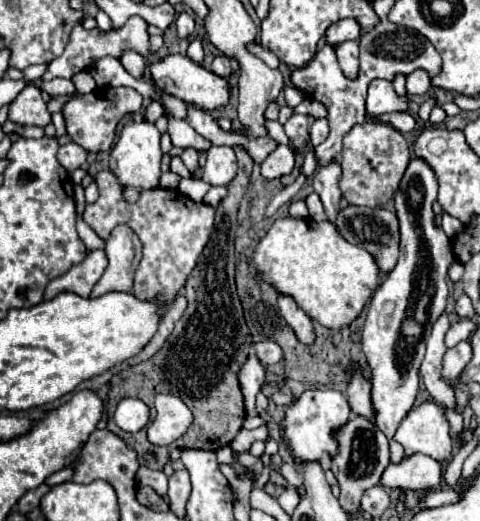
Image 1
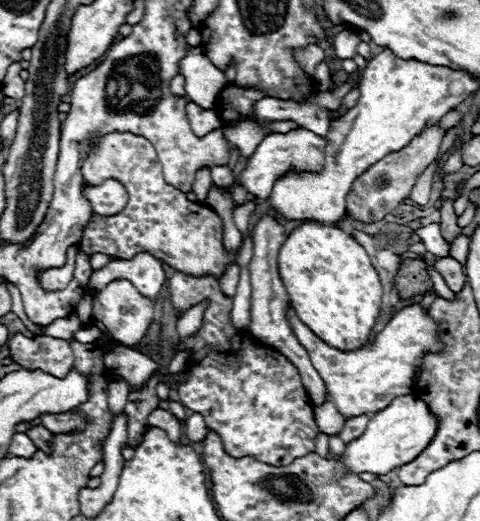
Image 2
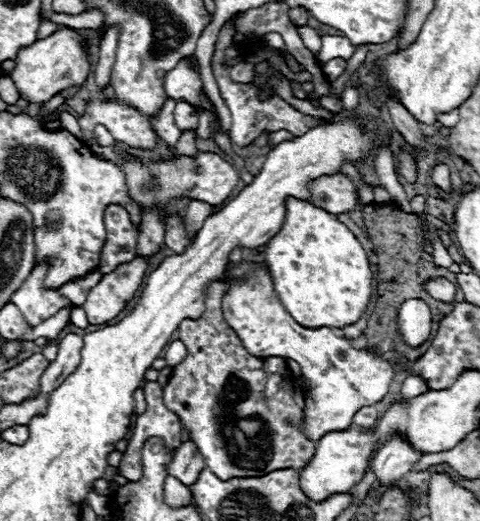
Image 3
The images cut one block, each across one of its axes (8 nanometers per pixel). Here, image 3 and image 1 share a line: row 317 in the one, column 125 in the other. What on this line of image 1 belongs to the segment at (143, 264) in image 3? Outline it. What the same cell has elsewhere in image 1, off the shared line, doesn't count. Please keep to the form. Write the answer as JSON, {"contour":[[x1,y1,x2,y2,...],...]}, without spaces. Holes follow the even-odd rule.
{"contour":[[98,88,90,94,76,94,62,106,62,116,66,124,66,133,72,142,86,148,90,154,110,150,116,138,118,122,128,114,138,114,142,110,142,96,134,88]]}

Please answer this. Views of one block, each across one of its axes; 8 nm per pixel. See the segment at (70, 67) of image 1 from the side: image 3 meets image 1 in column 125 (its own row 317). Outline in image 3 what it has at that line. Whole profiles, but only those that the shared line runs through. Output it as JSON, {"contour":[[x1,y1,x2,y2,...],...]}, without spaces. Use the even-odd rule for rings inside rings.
{"contour":[[44,260,42,264,36,264,30,276,24,280,24,284,10,298,10,302,20,308,20,312,30,324,40,324,52,318,54,314,58,314,62,308,72,304,68,298,64,298,58,292,58,288,44,286,48,268,50,268,48,260]]}

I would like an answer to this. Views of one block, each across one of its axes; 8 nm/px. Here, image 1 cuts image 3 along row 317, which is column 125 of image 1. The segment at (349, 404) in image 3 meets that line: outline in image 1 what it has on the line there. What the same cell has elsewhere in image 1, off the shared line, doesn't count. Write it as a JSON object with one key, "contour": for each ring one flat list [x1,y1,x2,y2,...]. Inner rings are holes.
{"contour":[[118,224,112,230,110,238,106,240,106,256,110,264,92,290,94,298,112,290,132,290,134,270,142,258,142,244,130,226]]}

